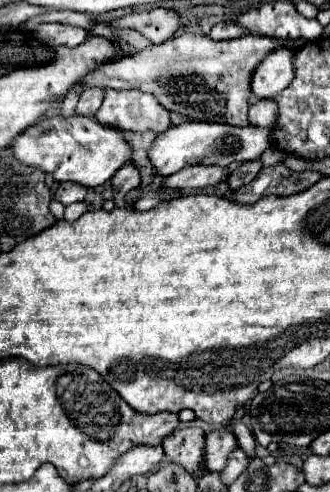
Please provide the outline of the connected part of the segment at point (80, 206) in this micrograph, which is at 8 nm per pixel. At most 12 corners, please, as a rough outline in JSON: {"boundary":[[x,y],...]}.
{"boundary":[[84,202],[66,206],[64,220],[74,222],[86,212]]}

